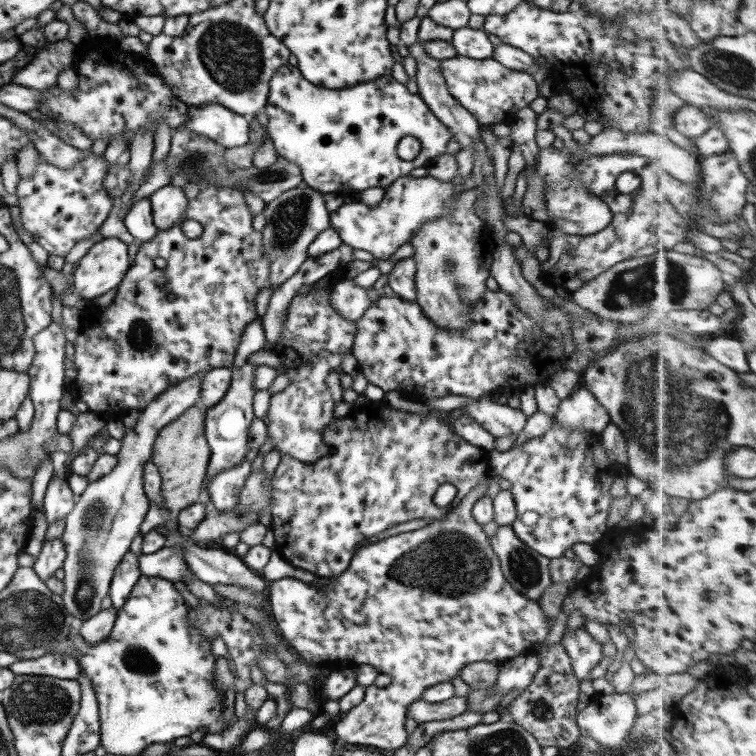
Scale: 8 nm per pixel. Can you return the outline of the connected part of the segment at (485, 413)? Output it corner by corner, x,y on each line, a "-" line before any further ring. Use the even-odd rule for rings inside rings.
478,399
467,406
466,414
476,419
496,438
518,434
527,423
527,416
519,409
505,403
494,403
489,399

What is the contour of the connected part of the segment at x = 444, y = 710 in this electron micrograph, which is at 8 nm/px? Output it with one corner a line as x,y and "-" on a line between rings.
456,695
442,703
428,703
418,700
406,709
406,716
418,723
452,719
468,711
466,697
458,698

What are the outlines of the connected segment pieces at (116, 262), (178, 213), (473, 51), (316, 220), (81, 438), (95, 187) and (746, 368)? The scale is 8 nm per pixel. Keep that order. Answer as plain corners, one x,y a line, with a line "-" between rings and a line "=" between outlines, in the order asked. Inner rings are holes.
102,238
75,266
70,291
84,300
95,300
118,287
130,266
126,244
118,238
=
170,184
156,189
149,199
153,223
158,230
162,231
172,229
174,224
182,220
189,201
182,187
=
472,27
460,28
453,32
450,41
460,56
476,60
493,58
495,46
482,28
479,30
472,30
=
304,188
303,191
290,189
266,204
263,210
266,227
262,230
262,251
270,259
269,287
278,289
296,274
307,260
308,246
320,232
330,228
330,212
326,209
323,195
313,188
=
93,411
80,413
74,426
68,432
73,442
73,449
64,463
65,467
70,468
74,458
87,446
88,439
95,436
105,427
106,421
100,414
96,415
=
91,149
73,168
58,168
41,154
37,162
34,175
19,179
15,192
19,196
22,224
49,256
65,258
78,242
98,234
108,218
113,198
104,188
103,180
111,164
103,155
94,155
=
721,333
715,335
707,343
706,351
714,355
714,358
720,360
722,364
730,366
730,368
736,370
738,373
753,372
745,344
742,344
739,339
730,338

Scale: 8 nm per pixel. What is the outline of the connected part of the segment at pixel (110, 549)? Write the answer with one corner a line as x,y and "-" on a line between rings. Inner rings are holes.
206,371
168,387
166,392
155,397
141,412
134,427
128,428
122,438
117,455
117,465
110,474
89,482
86,490
76,499
73,511
65,516
65,528
61,536
66,558
63,562
64,606
81,623
101,611
100,603
109,594
111,580
123,556
130,551
139,528
150,508
143,485
143,464
150,461
155,437
160,429
176,420
191,406
200,403
201,382

